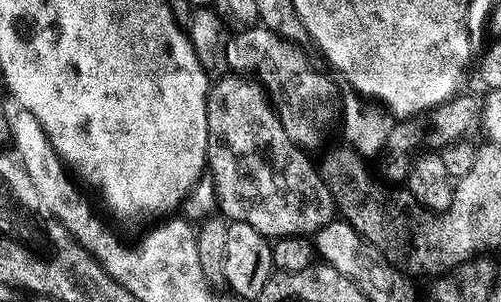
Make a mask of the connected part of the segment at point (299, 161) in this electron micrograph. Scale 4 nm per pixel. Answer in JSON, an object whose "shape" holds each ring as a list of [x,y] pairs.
{"shape":[[[223,77],[216,85],[214,82],[207,95],[206,168],[215,189],[218,212],[228,222],[249,223],[253,231],[268,239],[298,238],[301,233],[313,235],[336,216],[331,190],[323,186],[316,166],[314,169],[306,155],[291,142],[292,134],[283,129],[278,116],[265,104],[264,90],[254,80],[232,78]]]}

